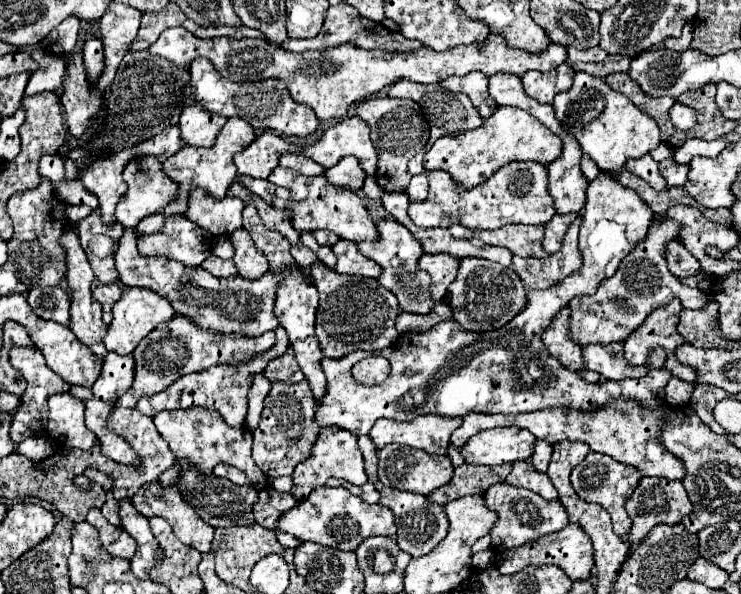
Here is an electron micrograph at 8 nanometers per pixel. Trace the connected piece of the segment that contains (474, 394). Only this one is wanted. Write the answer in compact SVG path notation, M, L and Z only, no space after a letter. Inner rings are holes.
M601 172L587 188L587 204L585 204L583 222L579 228L579 250L583 256L583 268L579 272L575 272L573 276L565 278L561 284L557 284L545 292L527 290L529 306L525 308L525 312L517 314L515 320L511 320L507 326L503 326L499 330L467 332L467 330L461 330L461 326L455 320L447 320L447 322L437 324L435 328L431 328L425 334L407 332L407 334L399 336L399 342L385 348L383 352L377 352L377 354L383 354L387 360L391 360L391 374L379 386L361 386L355 382L355 378L351 374L353 364L371 352L356 350L341 358L323 358L321 364L323 364L323 372L327 376L329 388L325 392L325 398L317 404L317 424L319 426L337 424L337 426L353 432L355 436L363 436L369 434L371 426L379 418L409 422L421 414L437 414L437 416L453 418L453 416L465 416L469 412L521 414L521 412L533 412L539 408L555 408L555 406L597 408L597 404L605 404L605 400L613 400L613 396L629 396L649 408L661 406L665 402L665 386L667 386L669 378L673 376L669 370L651 370L647 376L643 376L639 380L627 378L627 380L619 380L619 382L605 380L601 384L591 384L591 382L583 380L579 376L579 372L567 370L557 358L553 358L541 340L541 334L545 332L551 318L559 312L561 306L569 304L569 300L573 296L593 294L599 288L601 280L615 274L619 262L627 256L627 252L633 250L645 238L651 218L653 218L653 210L637 196L635 190L629 190L629 188L617 184L617 180L613 180L611 176ZM523 370L525 370L525 374L541 374L541 384L531 380L531 384L527 386L527 382L523 380Z

